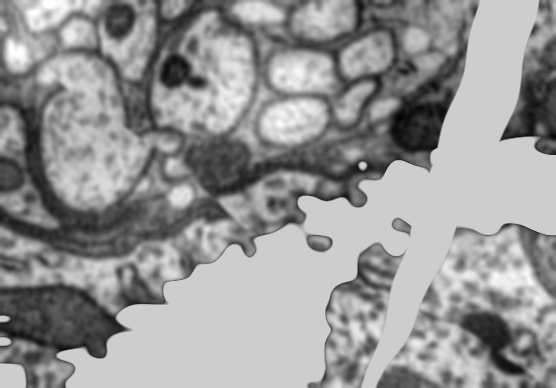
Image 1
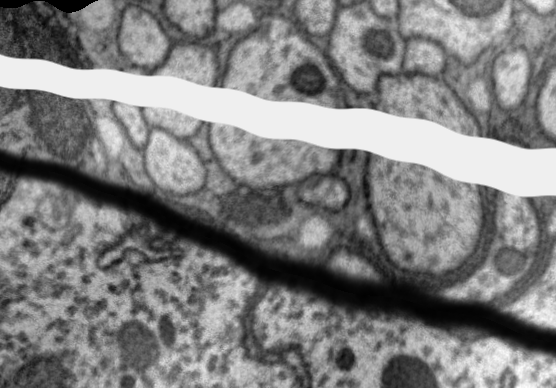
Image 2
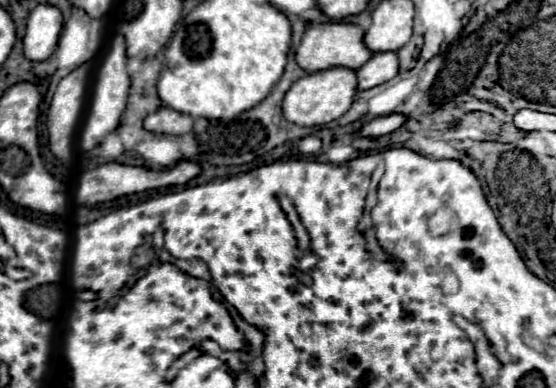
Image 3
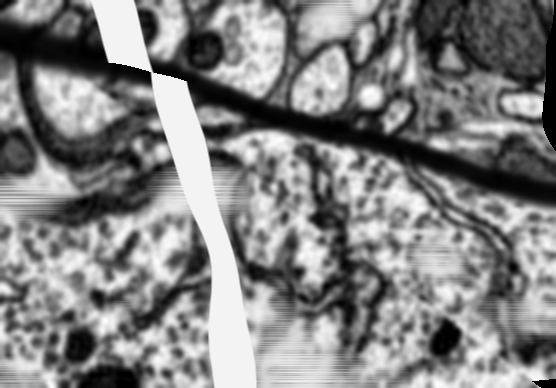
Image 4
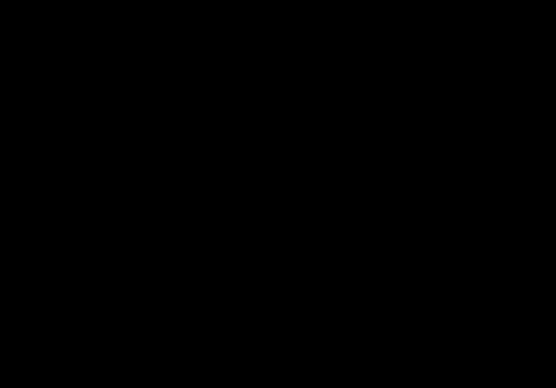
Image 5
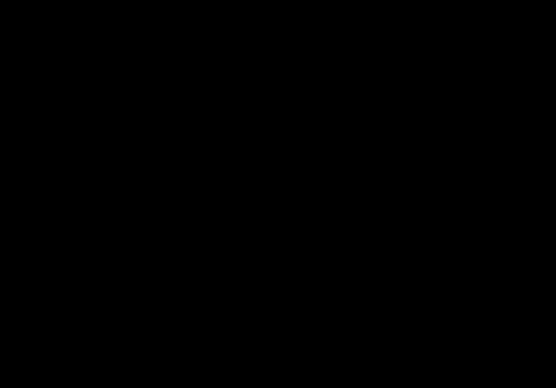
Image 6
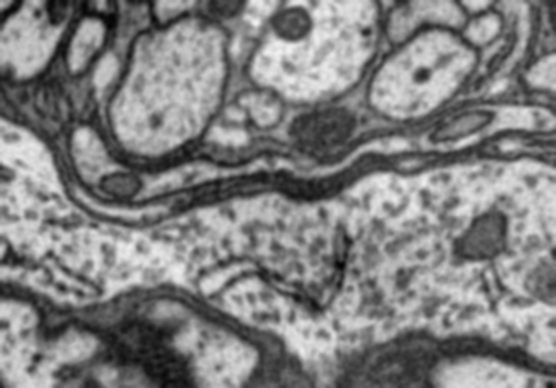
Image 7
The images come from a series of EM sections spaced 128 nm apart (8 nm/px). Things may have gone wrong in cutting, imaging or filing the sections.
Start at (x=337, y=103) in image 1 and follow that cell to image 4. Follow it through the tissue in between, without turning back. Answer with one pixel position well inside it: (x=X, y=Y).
(x=362, y=45)

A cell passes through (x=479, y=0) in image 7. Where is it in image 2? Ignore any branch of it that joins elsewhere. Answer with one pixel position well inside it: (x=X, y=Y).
(x=141, y=41)

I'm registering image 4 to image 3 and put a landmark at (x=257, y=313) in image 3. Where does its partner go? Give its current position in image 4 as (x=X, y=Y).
(x=331, y=294)

